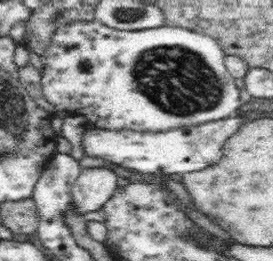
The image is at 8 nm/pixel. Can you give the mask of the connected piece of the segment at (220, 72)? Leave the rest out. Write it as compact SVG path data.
M92 20L64 26L52 38L48 55L41 59L44 63L42 90L57 110L86 115L96 128L164 131L176 125L232 117L242 101L236 79L228 72L226 57L219 41L208 34L166 25L156 29L120 31Z

